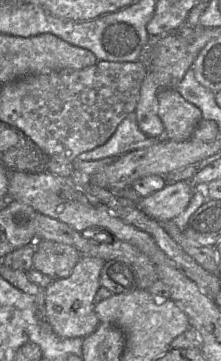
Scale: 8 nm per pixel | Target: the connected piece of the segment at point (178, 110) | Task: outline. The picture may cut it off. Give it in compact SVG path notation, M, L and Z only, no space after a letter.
M176 89L158 92L158 115L164 125L164 138L175 142L191 139L203 120L201 110L185 100Z

